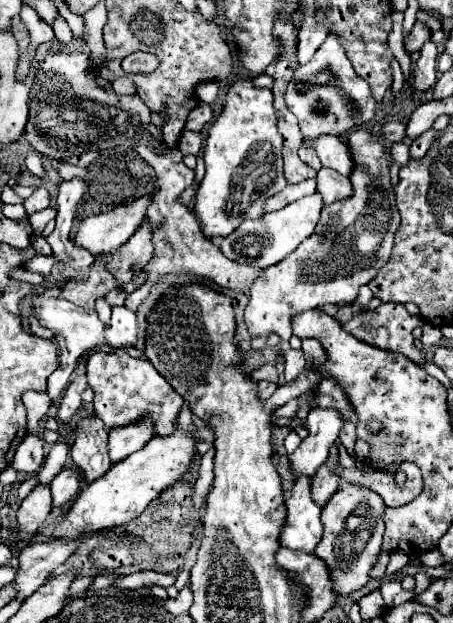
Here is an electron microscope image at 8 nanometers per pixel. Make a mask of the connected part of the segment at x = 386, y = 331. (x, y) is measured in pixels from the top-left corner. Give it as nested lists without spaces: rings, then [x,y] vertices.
[[[386,302],[386,304],[380,304],[376,310],[366,310],[366,312],[354,314],[352,320],[344,324],[344,330],[350,332],[354,338],[370,344],[370,346],[378,346],[382,350],[404,354],[406,358],[410,358],[418,366],[424,366],[424,362],[426,362],[424,352],[414,346],[414,338],[412,338],[414,326],[422,326],[422,324],[424,324],[424,320],[422,318],[416,318],[416,316],[410,316],[404,304]]]

